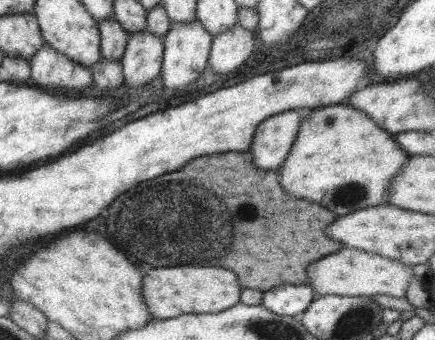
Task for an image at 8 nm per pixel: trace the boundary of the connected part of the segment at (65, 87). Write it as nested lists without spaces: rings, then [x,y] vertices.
[[[46,44],[28,59],[33,85],[78,94],[92,84],[90,69],[51,50]]]

